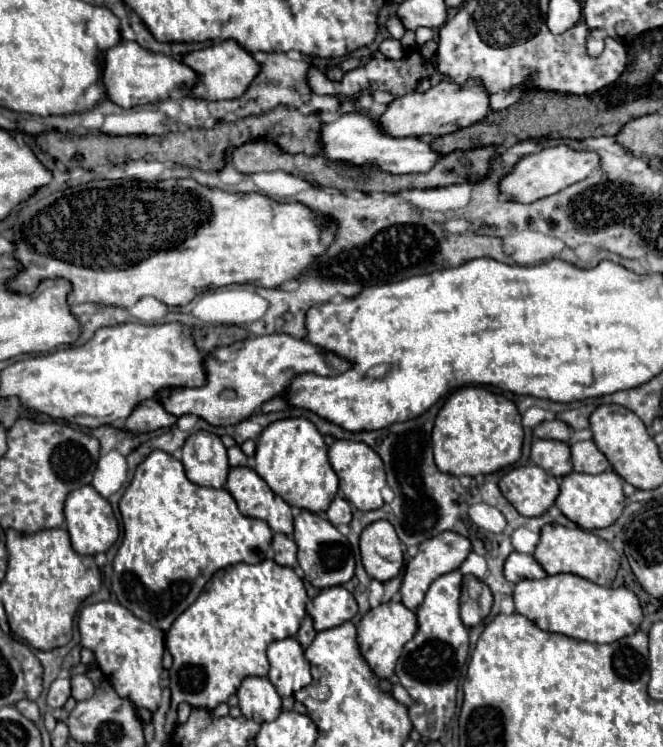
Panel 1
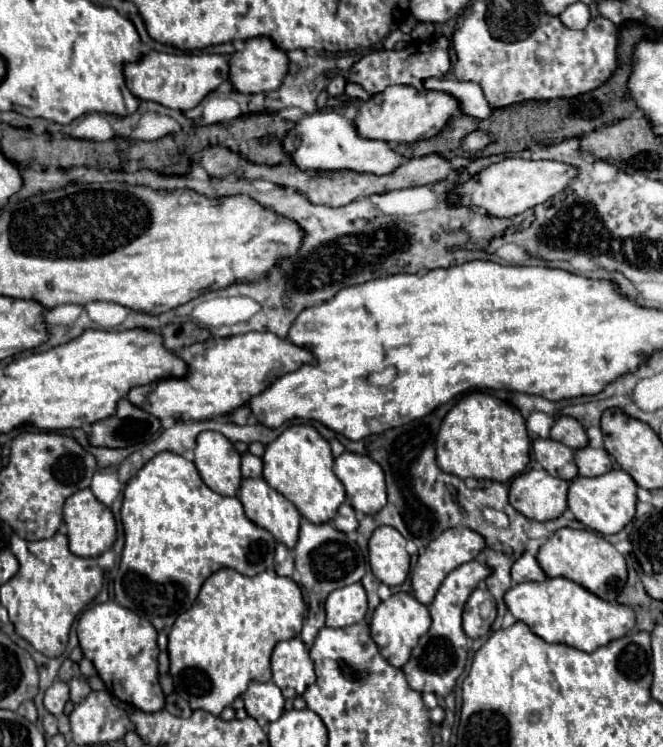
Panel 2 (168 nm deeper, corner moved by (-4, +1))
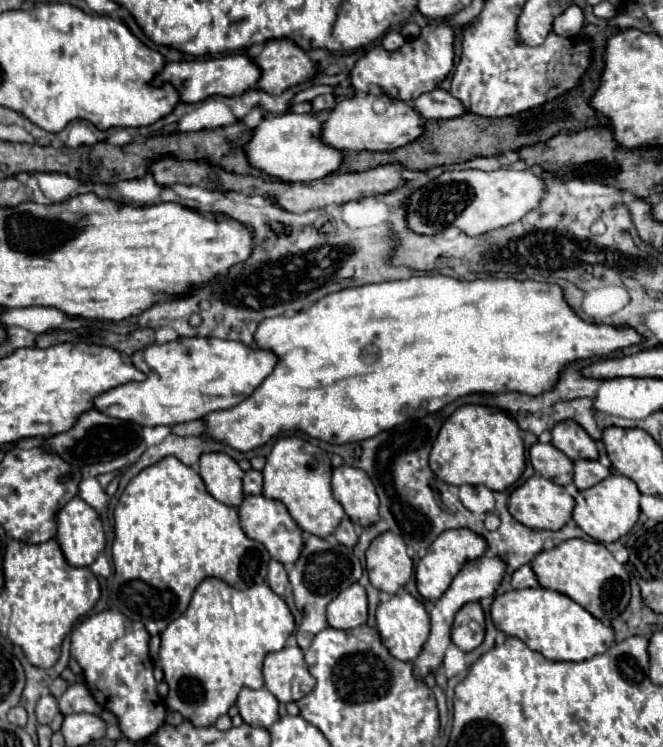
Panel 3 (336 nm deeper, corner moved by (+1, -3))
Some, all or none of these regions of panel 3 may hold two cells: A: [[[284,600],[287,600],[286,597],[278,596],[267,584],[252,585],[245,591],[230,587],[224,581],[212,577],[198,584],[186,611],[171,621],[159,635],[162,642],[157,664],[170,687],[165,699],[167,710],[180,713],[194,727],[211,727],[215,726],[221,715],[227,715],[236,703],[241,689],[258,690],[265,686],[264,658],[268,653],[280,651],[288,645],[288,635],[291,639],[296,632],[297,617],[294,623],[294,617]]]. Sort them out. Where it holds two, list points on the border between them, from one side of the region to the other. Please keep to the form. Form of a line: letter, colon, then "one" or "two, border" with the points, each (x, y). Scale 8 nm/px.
A: one

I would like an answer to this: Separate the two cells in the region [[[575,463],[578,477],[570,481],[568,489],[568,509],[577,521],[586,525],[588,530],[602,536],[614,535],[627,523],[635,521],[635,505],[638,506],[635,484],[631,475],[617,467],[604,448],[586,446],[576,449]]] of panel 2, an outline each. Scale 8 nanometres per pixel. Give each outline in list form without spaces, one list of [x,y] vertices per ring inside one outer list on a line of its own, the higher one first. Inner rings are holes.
[[[591,446],[576,449],[575,463],[580,477],[597,477],[616,466],[604,448],[595,449]]]
[[[615,466],[611,471],[597,477],[580,477],[570,481],[568,489],[568,509],[577,521],[586,525],[588,530],[602,536],[614,535],[621,531],[627,523],[635,521],[635,505],[638,506],[636,495],[638,485],[631,475]]]

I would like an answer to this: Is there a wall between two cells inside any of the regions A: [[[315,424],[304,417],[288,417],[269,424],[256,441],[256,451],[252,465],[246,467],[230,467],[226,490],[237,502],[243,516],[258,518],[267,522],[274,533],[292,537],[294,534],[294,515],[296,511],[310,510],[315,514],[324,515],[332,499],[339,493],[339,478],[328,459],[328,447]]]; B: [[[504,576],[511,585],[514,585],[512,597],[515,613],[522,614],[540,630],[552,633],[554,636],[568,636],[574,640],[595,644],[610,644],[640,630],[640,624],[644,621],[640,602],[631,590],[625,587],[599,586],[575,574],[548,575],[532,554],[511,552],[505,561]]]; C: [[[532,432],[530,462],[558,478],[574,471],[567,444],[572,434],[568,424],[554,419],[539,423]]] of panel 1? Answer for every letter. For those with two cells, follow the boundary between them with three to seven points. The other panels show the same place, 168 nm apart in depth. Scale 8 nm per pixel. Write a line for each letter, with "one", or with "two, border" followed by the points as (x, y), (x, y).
A: two, border (252, 465), (254, 471), (266, 485), (282, 497), (295, 511)
B: two, border (548, 575), (541, 578), (525, 578), (514, 585)
C: two, border (533, 437), (557, 439), (566, 443)

